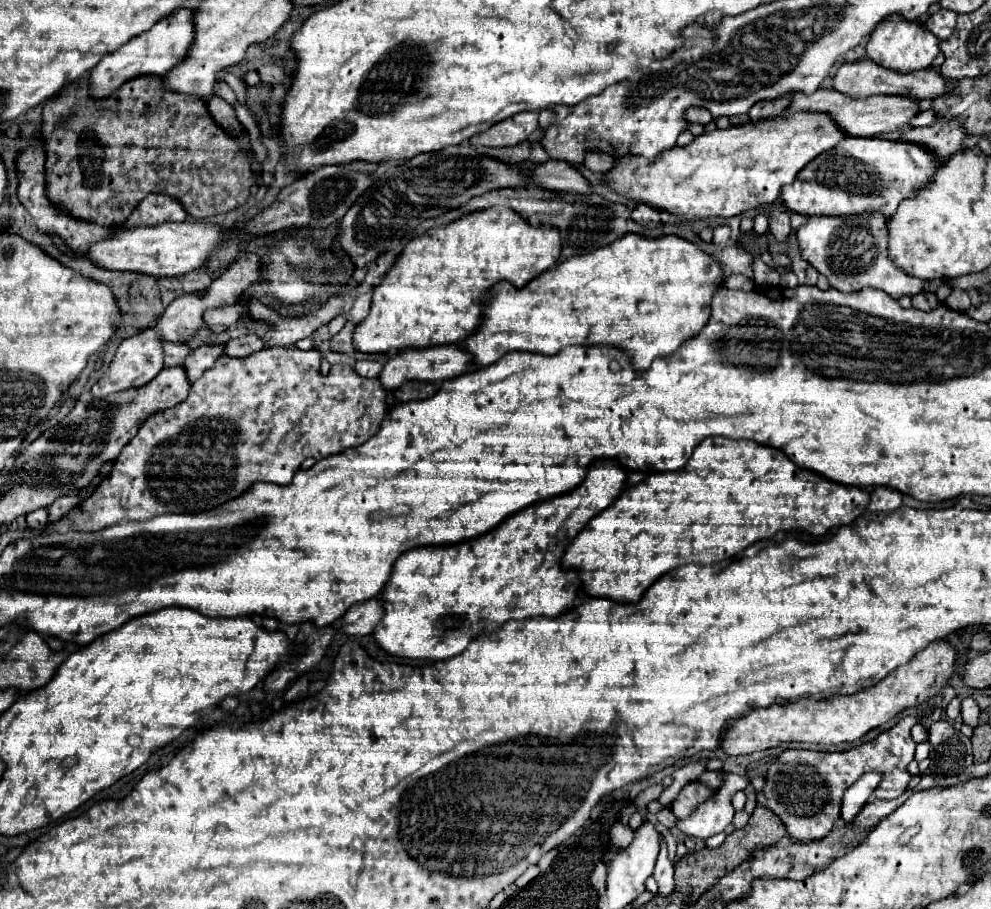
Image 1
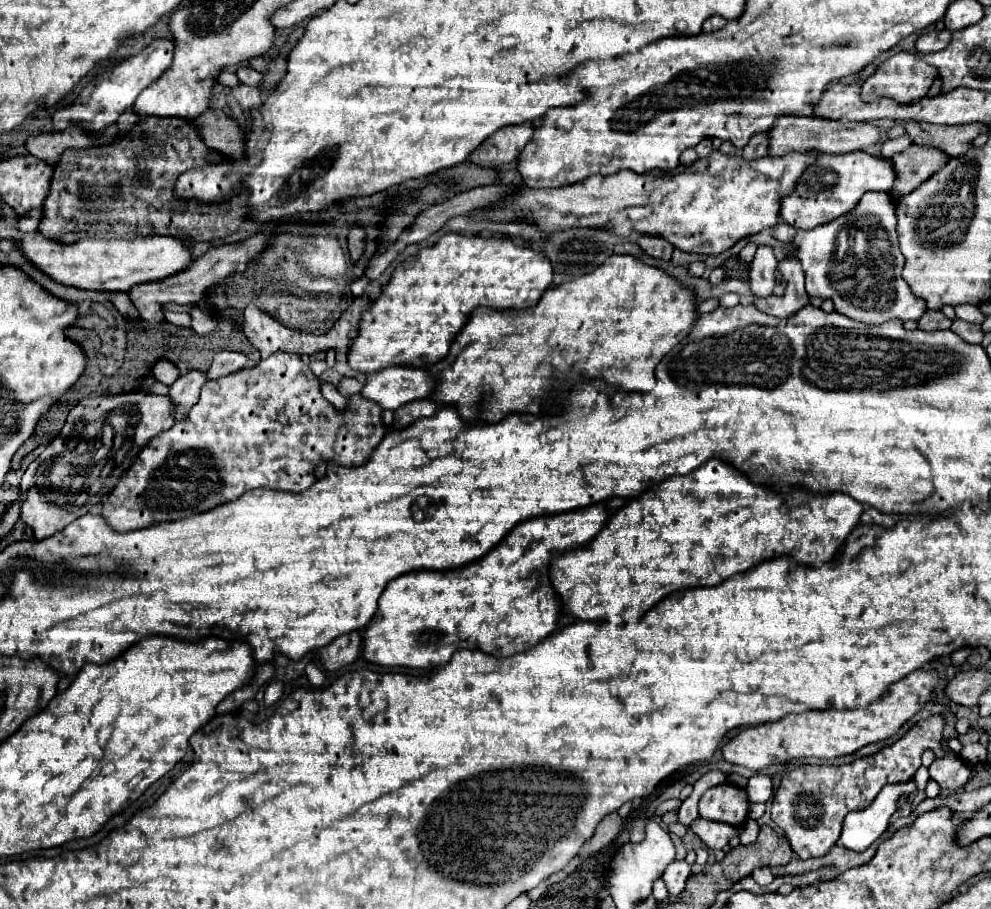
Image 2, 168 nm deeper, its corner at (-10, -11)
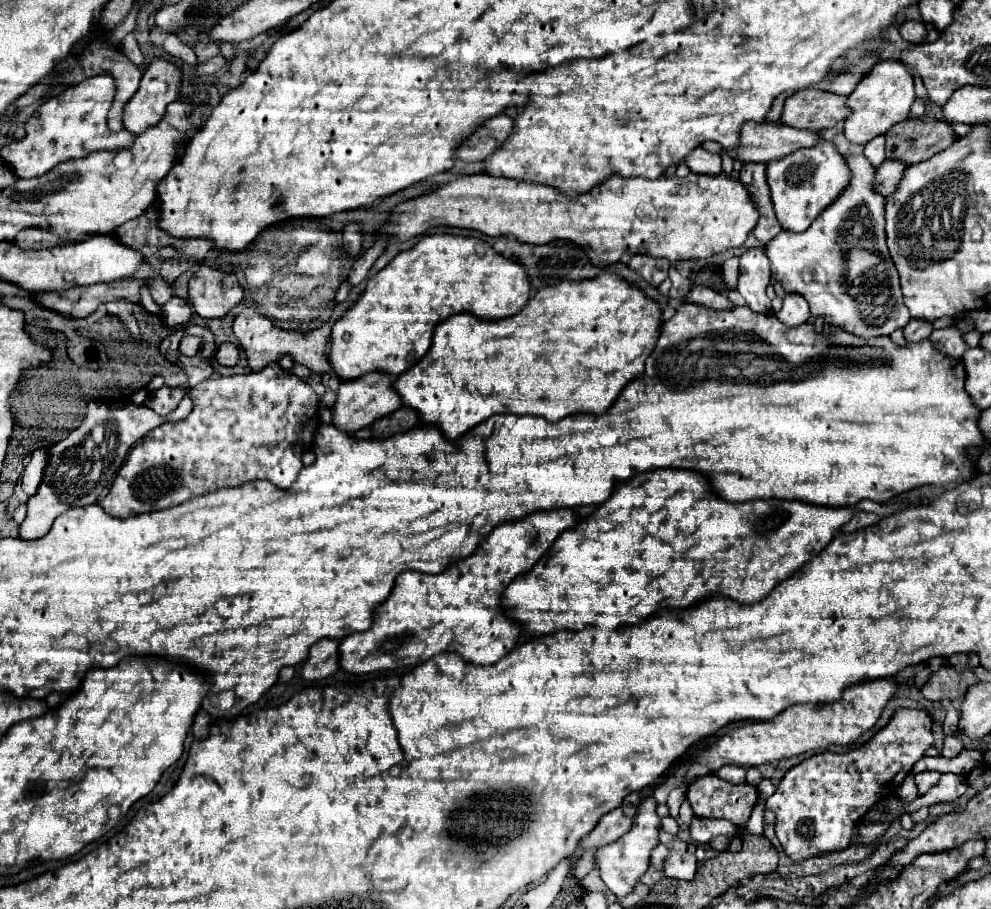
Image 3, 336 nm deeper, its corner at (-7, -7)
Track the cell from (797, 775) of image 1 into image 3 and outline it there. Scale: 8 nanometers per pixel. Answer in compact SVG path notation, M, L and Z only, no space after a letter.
M900 707L894 711L886 727L882 727L870 741L852 749L848 753L818 753L806 761L792 767L780 781L776 793L766 801L766 807L776 813L776 837L792 863L800 863L812 857L818 857L828 851L842 851L850 845L850 837L858 821L882 799L896 793L900 783L912 771L914 763L924 757L924 751L932 745L934 737L930 731L932 717L924 709L906 709Z

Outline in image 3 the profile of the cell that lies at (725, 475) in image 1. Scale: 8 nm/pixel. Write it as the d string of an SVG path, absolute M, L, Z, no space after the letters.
M656 469L656 471L648 471L642 475L632 477L630 481L624 481L622 485L618 485L612 493L612 497L608 501L604 501L590 517L578 521L572 529L564 531L558 541L554 541L554 545L546 551L546 555L542 557L542 561L538 561L538 565L534 565L534 569L522 577L516 577L508 589L502 593L502 609L506 609L508 617L512 621L516 621L520 625L520 629L528 635L552 635L558 631L580 631L588 625L600 625L606 629L618 629L618 627L626 627L626 625L638 625L638 623L646 621L650 617L650 613L656 613L660 607L670 607L670 609L688 609L708 597L716 597L716 595L724 595L728 599L734 599L740 605L752 605L762 601L780 581L784 581L786 577L790 577L796 569L800 569L802 563L810 561L810 557L816 557L834 537L834 533L854 515L854 511L868 511L886 517L900 510L901 504L879 504L873 501L860 501L854 507L820 507L820 505L810 505L810 503L802 503L802 501L782 501L782 499L768 499L768 501L746 501L746 503L728 503L722 501L720 497L716 497L712 493L712 489L706 483L706 477L700 477L700 473L694 471L682 471L682 469Z

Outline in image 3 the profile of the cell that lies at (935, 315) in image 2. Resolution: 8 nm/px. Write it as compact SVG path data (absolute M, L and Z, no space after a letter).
M914 319L904 327L904 339L906 341L924 341L930 337L930 333L932 333L930 323L920 323Z

